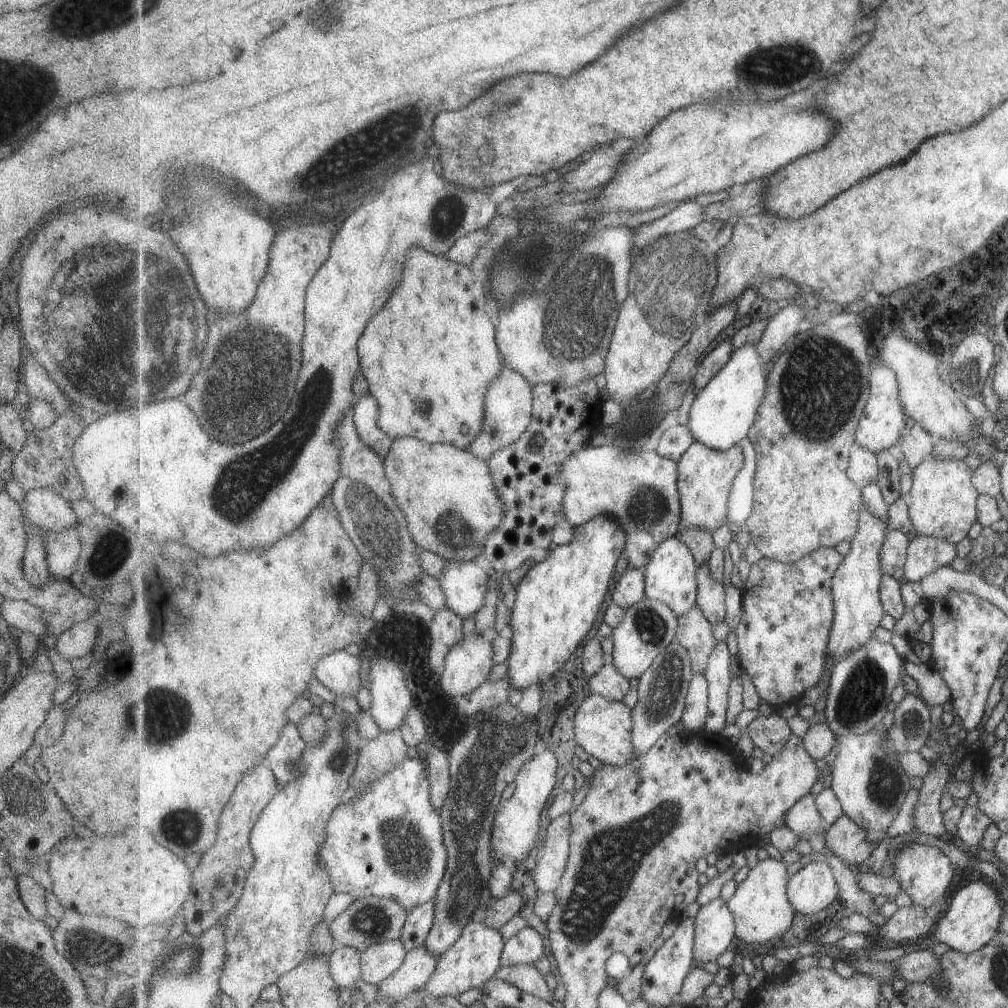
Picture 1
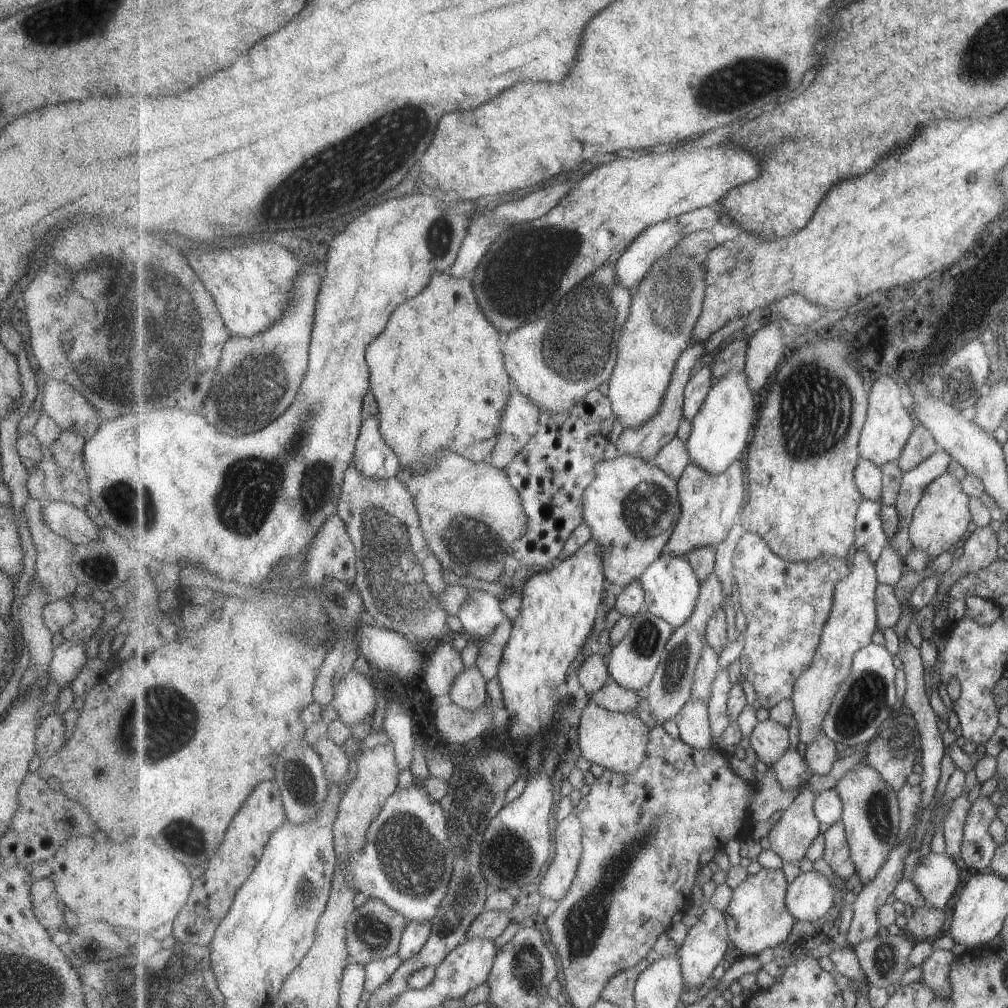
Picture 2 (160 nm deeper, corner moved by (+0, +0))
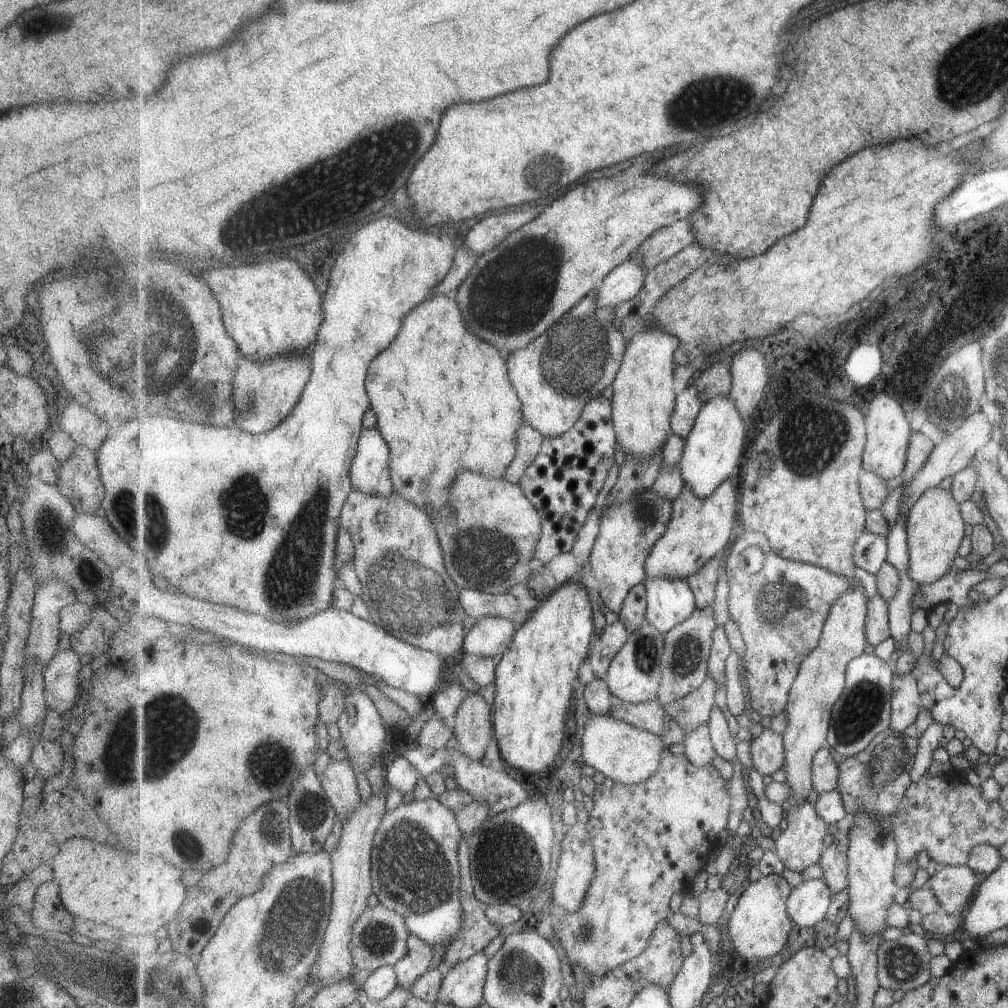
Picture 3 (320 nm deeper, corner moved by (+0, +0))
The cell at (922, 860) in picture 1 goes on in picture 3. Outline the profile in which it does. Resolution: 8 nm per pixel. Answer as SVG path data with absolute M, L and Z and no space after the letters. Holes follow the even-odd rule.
M941 865L928 880L933 894L939 900L939 908L946 914L961 914L971 898L975 876L965 865Z

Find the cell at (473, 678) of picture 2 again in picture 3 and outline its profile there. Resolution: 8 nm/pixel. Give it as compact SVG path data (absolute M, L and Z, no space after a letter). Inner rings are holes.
M480 689L467 694L465 702L459 706L459 712L452 719L455 722L455 745L475 762L482 762L487 752L493 736L493 720L492 707L483 698Z

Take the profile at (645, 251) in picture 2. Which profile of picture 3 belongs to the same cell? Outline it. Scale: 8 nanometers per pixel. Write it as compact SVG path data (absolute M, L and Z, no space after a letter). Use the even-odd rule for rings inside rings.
M641 260L626 261L617 266L597 289L597 302L601 308L617 308L636 298L645 285L648 273L641 266Z

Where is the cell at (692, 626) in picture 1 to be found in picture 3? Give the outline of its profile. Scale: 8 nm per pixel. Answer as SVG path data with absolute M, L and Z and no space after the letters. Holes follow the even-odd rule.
M709 671L705 682L695 692L691 692L680 700L664 702L663 708L684 733L693 732L699 726L709 723L715 705L717 688L719 688L719 684Z

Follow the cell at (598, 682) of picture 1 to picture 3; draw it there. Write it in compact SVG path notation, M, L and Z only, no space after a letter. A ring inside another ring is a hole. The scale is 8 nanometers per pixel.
M617 699L616 704L611 708L611 716L657 735L667 734L669 722L673 719L665 712L663 706L664 702L659 700L627 703Z

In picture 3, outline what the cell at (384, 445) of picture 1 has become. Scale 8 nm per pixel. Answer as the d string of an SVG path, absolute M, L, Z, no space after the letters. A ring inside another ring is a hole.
M378 427L363 430L352 466L352 482L354 488L365 494L389 498L395 492L391 477L391 448Z

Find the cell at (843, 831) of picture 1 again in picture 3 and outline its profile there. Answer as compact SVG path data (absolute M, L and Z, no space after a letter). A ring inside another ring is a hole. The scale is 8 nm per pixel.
M837 829L833 835L832 843L823 852L823 857L819 863L824 873L823 878L829 884L833 894L849 887L849 852L850 836L848 831Z

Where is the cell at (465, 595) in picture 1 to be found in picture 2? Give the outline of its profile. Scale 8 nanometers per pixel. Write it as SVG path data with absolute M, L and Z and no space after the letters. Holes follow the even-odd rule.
M478 589L469 590L470 597L464 602L457 616L469 639L485 642L493 638L497 626L507 616L501 610L502 601L499 598Z

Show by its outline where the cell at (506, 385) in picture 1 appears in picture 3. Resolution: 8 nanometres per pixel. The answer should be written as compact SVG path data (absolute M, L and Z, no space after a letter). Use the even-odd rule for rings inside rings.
M523 418L523 422L517 428L515 436L517 436L517 453L515 454L515 460L505 470L503 479L519 485L519 482L523 480L523 476L525 476L525 470L533 464L533 460L541 452L544 435L541 430L537 430L535 426L531 426L531 422L527 422Z

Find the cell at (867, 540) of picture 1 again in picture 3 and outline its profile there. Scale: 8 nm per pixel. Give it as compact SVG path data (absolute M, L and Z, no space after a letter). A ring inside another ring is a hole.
M855 585L835 602L824 626L819 646L802 663L798 678L794 681L786 707L789 726L783 734L785 766L779 775L793 788L793 796L782 806L784 812L789 811L789 808L795 804L805 802L814 790L812 769L815 754L818 754L823 746L828 746L832 711L845 691L848 666L855 658L864 654L869 644L867 642L869 602L865 590L859 585Z

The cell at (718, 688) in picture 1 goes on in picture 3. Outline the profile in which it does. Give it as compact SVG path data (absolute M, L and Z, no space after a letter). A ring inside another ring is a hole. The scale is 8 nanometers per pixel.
M715 704L711 718L709 718L709 728L711 728L711 739L715 744L716 753L719 757L729 762L737 760L737 744L738 741L731 728L729 728L729 720L723 714L720 708Z

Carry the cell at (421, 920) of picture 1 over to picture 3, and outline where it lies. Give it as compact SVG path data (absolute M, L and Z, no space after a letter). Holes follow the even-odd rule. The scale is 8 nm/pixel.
M410 934L408 939L407 955L399 960L395 966L401 986L407 990L413 990L413 984L429 970L432 970L434 947L419 938L415 934Z

